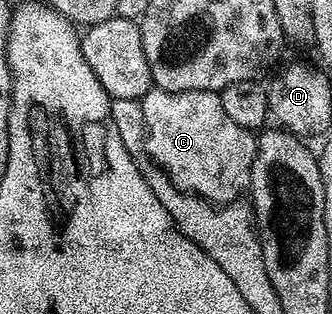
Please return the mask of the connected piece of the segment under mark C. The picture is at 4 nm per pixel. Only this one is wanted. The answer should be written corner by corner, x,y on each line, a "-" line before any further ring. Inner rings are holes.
148,90
139,99
144,117
144,150
147,157
161,170
167,172
172,183
187,194
197,194
199,198
213,204
231,204
241,197
240,193
250,187
250,172
256,155
257,135
246,128
238,128
222,108
222,100
215,90

